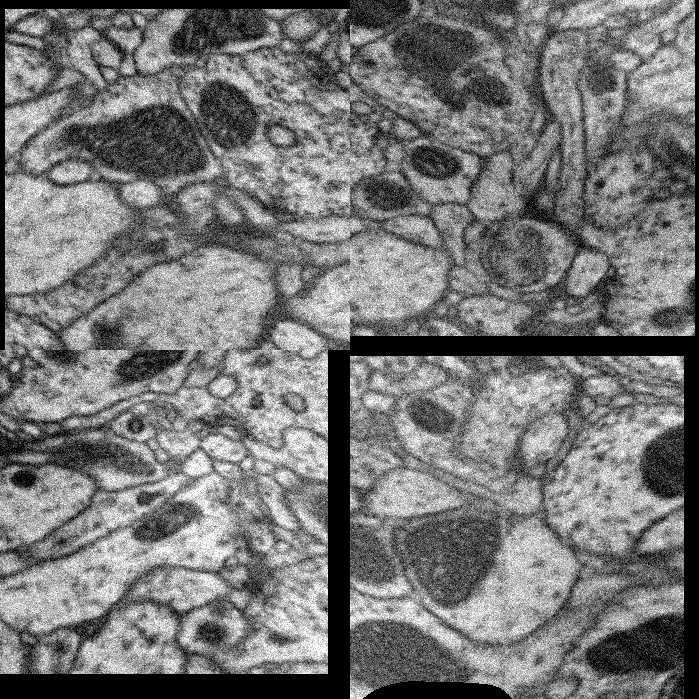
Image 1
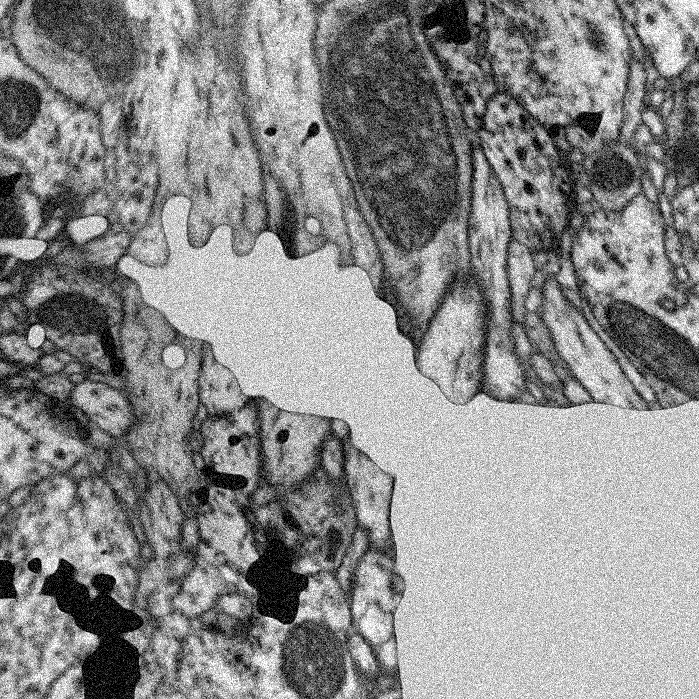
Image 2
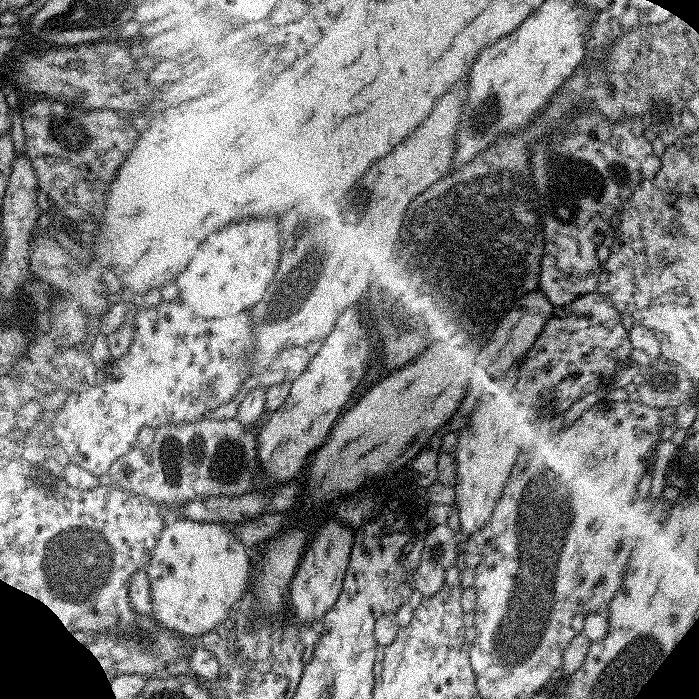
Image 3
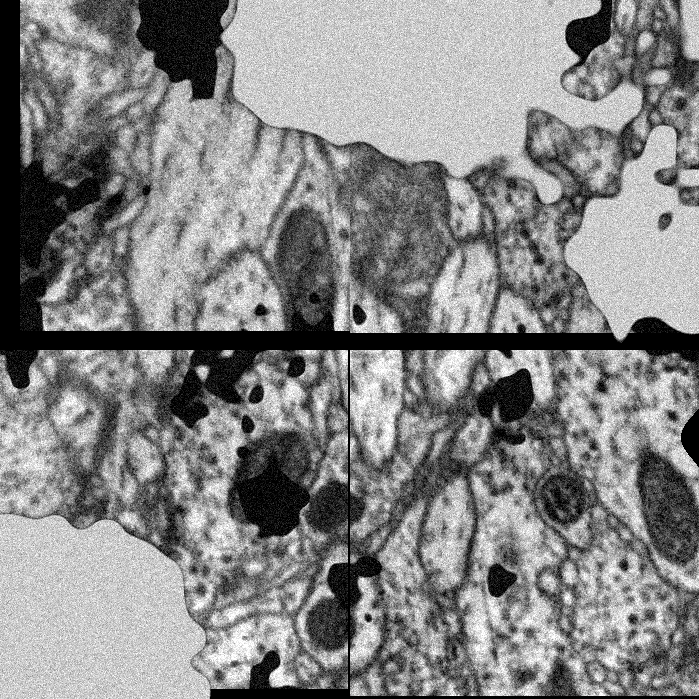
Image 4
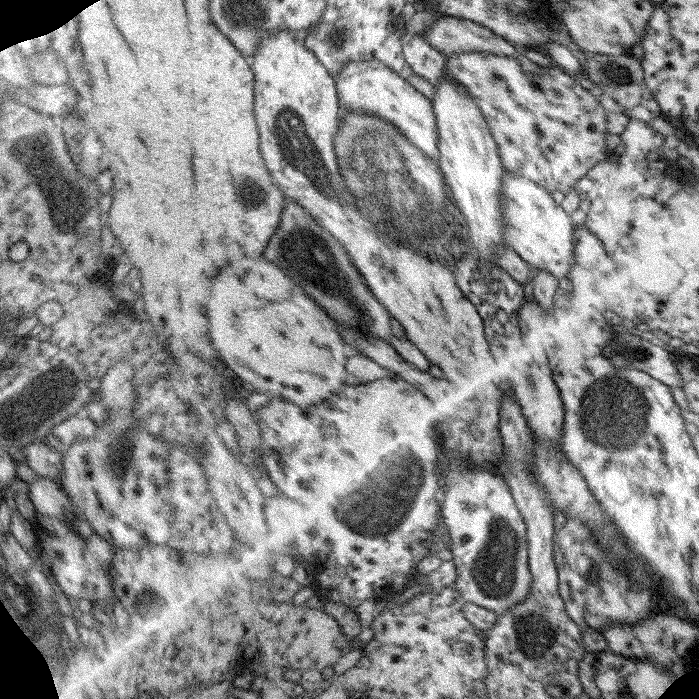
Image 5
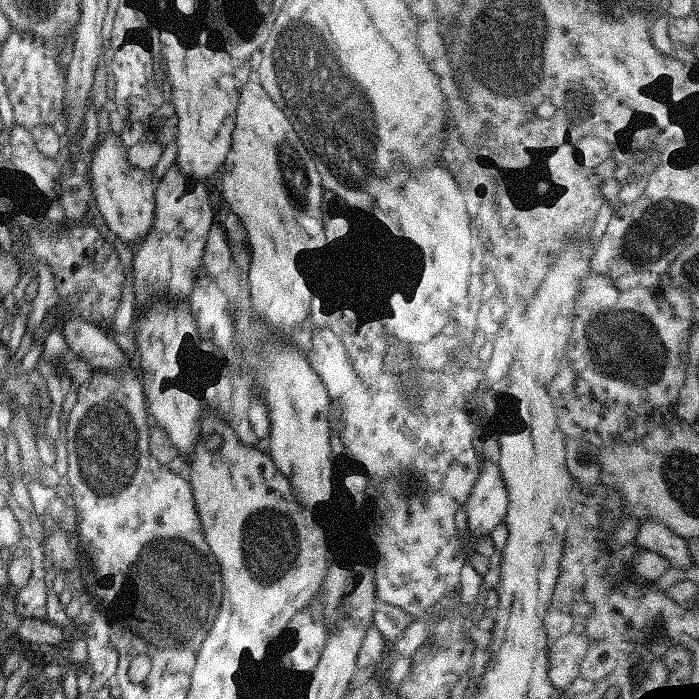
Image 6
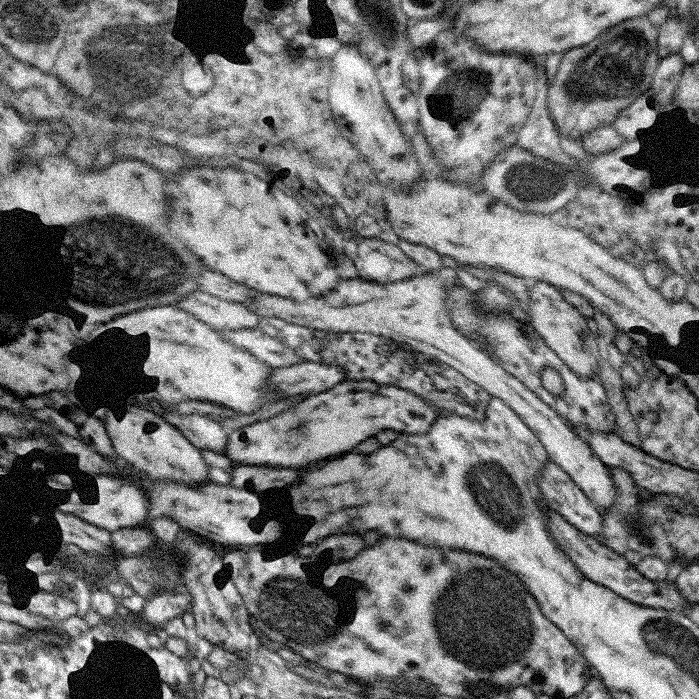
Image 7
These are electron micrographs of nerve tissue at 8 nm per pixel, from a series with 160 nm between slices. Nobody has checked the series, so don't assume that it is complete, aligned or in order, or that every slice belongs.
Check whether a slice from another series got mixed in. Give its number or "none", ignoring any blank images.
1

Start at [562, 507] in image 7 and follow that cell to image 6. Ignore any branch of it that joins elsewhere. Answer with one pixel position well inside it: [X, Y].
[304, 637]

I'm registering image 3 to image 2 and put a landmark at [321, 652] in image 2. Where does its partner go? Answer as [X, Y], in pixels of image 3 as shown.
[93, 563]

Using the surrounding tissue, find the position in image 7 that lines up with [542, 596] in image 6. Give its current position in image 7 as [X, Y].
[640, 287]

